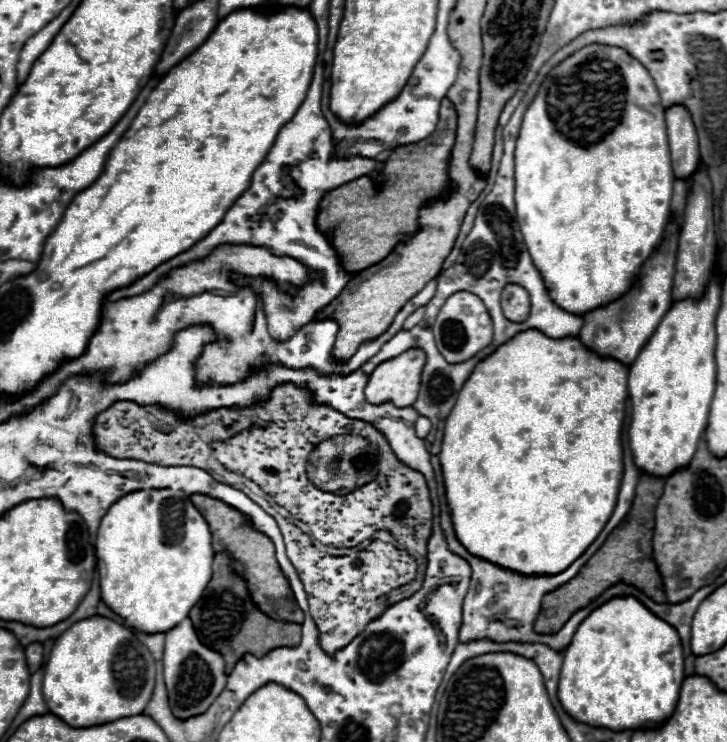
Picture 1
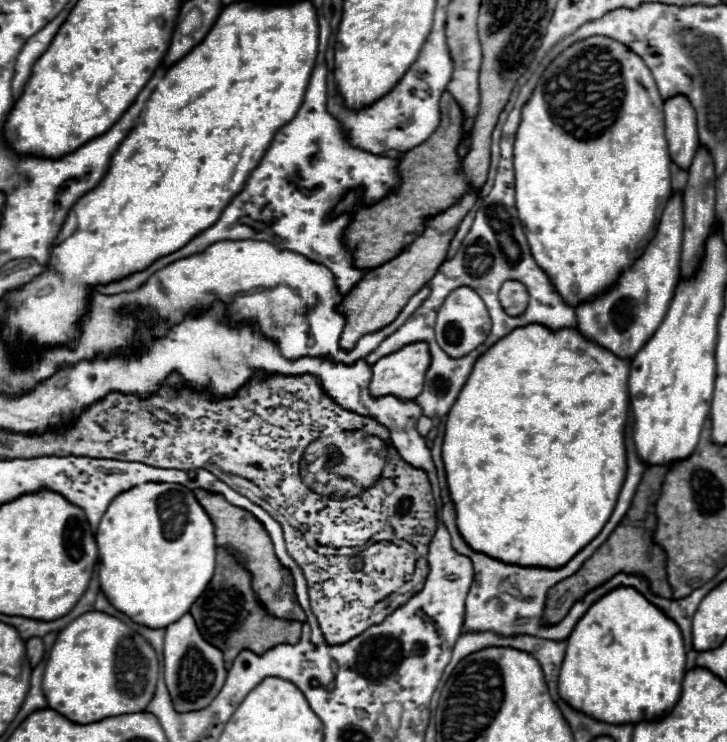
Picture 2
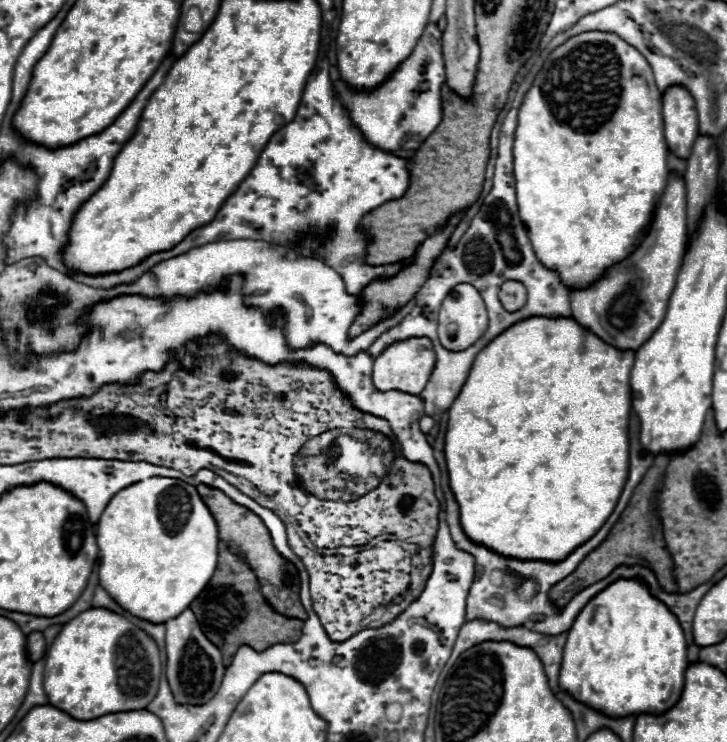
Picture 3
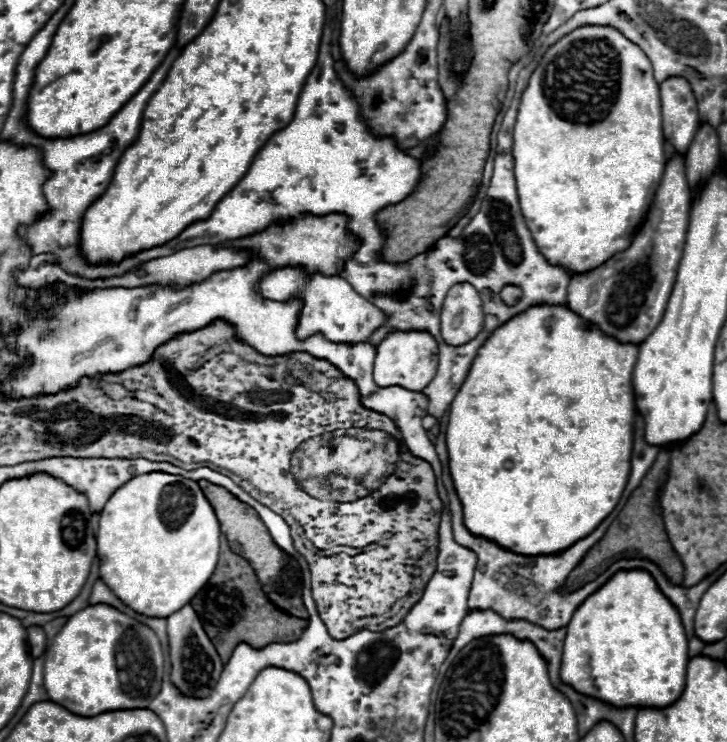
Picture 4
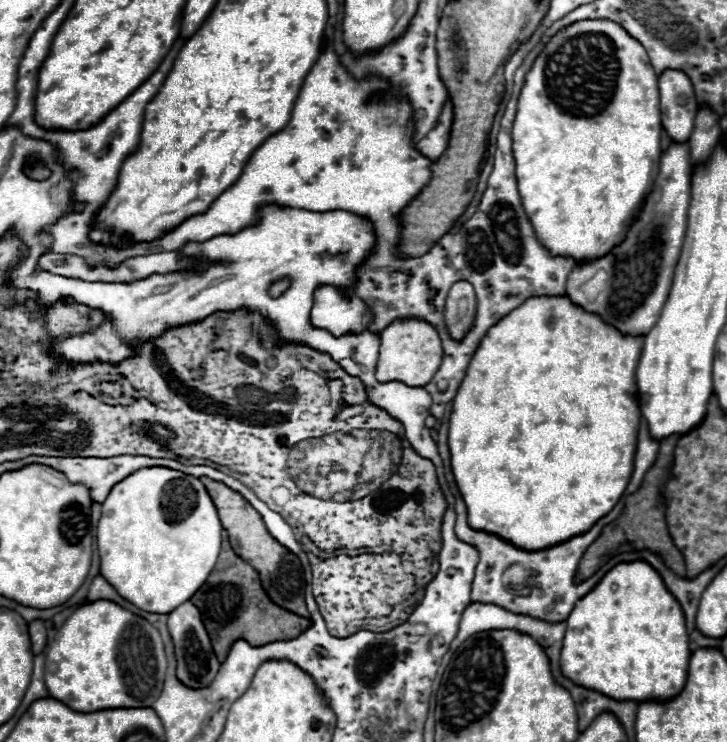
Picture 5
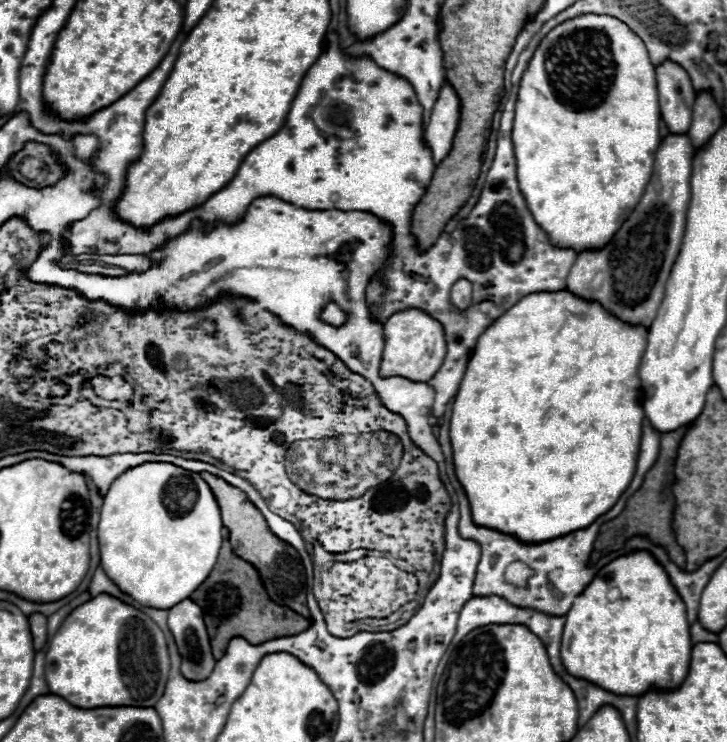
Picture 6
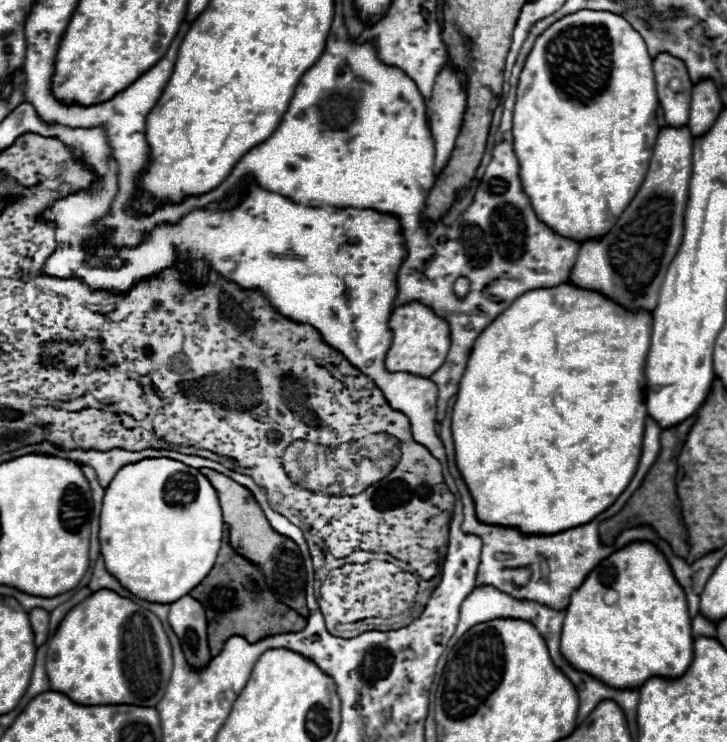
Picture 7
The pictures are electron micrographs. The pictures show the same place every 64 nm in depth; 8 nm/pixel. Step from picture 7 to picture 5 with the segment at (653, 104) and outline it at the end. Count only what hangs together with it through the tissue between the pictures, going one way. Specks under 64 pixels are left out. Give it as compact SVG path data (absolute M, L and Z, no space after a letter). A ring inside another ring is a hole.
M580 20L574 22L560 32L556 32L550 42L542 48L540 56L534 60L532 68L526 74L524 86L520 90L518 108L516 108L516 120L512 126L512 140L514 140L514 160L516 160L516 180L518 180L518 192L524 204L524 210L528 212L528 218L532 220L532 226L536 228L536 234L540 236L540 242L556 254L572 256L574 260L592 260L596 256L604 256L604 252L612 250L612 246L620 244L624 238L624 232L628 228L628 222L634 220L640 206L644 204L658 172L660 162L660 102L658 102L658 78L650 64L650 58L644 50L644 46L628 36L628 32L612 22L612 20Z

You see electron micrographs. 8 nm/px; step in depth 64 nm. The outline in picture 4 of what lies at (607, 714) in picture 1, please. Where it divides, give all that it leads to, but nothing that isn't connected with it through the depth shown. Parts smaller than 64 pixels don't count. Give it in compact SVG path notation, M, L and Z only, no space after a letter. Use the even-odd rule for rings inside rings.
M640 568L618 570L572 614L566 626L560 676L578 692L612 700L612 704L664 708L682 694L688 660L688 638L680 612L660 594L652 574ZM622 620L662 620L664 624L622 624Z

